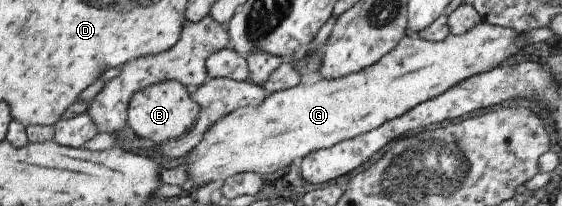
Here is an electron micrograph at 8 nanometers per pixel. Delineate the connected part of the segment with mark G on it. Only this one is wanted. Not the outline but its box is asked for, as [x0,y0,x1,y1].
[184,21,523,187]

